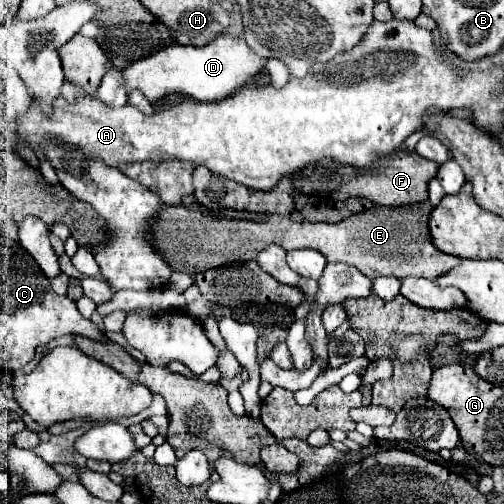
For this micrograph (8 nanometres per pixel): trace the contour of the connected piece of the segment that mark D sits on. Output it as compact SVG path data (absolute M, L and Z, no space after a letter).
M218 35L218 39L202 47L192 47L192 45L164 47L162 51L156 51L150 57L130 63L122 71L122 75L124 75L126 93L138 89L144 93L144 97L150 103L160 103L166 95L172 95L172 93L180 93L196 101L220 101L228 97L234 89L242 87L248 79L252 79L262 69L264 61L266 59L258 57L246 45L244 39Z

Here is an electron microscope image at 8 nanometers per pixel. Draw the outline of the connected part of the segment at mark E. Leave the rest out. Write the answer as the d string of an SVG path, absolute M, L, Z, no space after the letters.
M422 201L422 203L406 205L406 207L380 207L380 205L374 205L368 211L352 215L352 217L340 221L340 223L328 225L328 223L308 223L308 221L294 223L288 217L282 217L282 215L270 215L266 221L214 217L214 215L202 215L200 211L186 209L182 205L170 205L170 207L164 207L154 217L154 223L150 227L150 243L154 243L158 253L166 259L166 263L170 263L170 267L174 267L174 271L182 271L182 273L190 273L190 275L196 275L196 273L202 273L206 269L214 269L214 267L220 267L220 265L226 265L226 263L254 259L258 255L258 251L262 251L264 247L276 243L276 245L284 247L286 251L292 251L292 249L316 249L330 263L342 261L342 263L354 265L370 279L376 279L380 275L398 277L398 279L404 279L404 277L436 279L438 275L448 273L456 263L460 263L460 259L454 257L454 255L446 255L446 253L438 251L432 245L430 233L428 233L430 211L432 211L430 201Z

